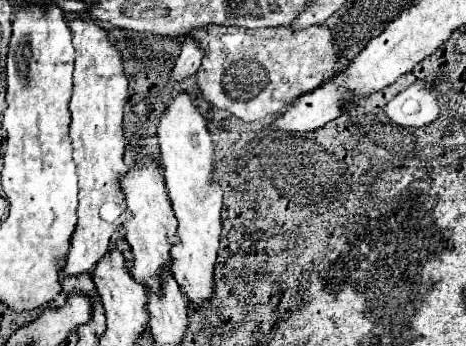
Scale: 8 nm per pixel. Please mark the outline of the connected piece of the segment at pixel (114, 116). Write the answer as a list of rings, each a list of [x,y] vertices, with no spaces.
[[[75,17],[69,21],[73,33],[75,57],[75,91],[69,103],[71,109],[71,141],[73,159],[79,175],[79,209],[77,227],[73,231],[65,273],[79,275],[91,271],[109,249],[111,235],[129,219],[123,191],[119,187],[121,175],[127,171],[123,161],[125,137],[121,129],[123,111],[127,103],[127,77],[123,73],[123,57],[109,37],[91,19]]]

